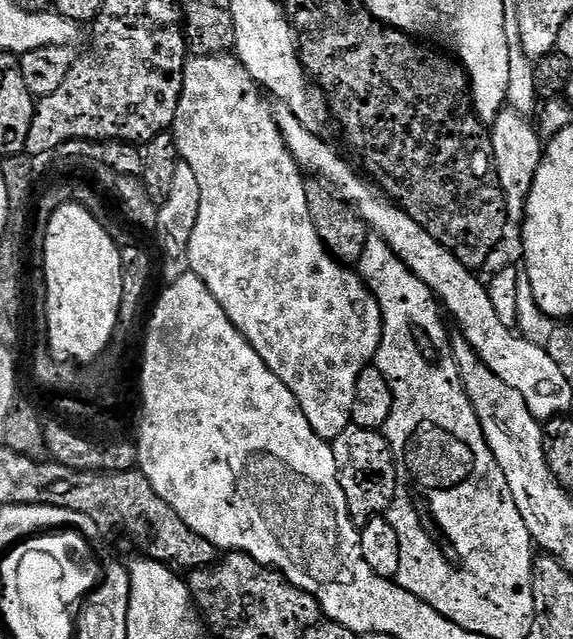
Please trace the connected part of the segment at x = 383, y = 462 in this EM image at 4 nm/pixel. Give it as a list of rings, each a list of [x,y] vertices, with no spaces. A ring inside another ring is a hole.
[[[351,423],[332,443],[340,487],[348,499],[348,511],[355,525],[361,527],[372,518],[385,514],[394,502],[398,487],[398,472],[394,466],[394,453],[385,436],[376,429],[362,429]]]

